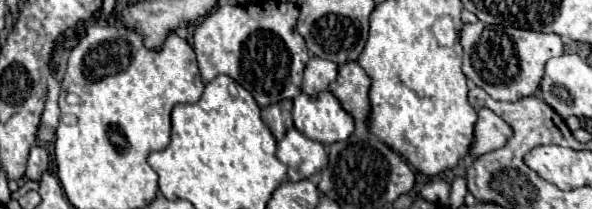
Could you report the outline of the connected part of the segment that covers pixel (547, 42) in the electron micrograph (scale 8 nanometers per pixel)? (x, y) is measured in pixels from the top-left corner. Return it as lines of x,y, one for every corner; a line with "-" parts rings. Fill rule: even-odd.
486,22
464,24
464,28
460,30
460,44
464,50
464,76
480,86
488,96
500,102
518,102
520,98
532,96
540,86
546,60
564,52
562,40
556,34
510,28
500,24
488,26

